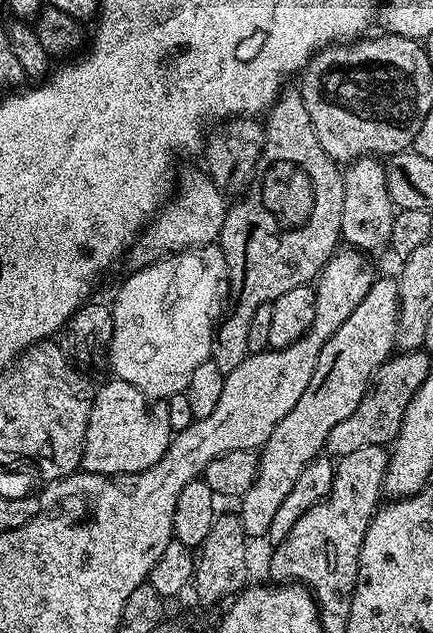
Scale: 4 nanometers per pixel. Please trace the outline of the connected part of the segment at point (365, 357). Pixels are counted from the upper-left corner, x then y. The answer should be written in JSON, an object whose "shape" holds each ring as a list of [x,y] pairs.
{"shape":[[[378,277],[373,287],[359,302],[359,308],[347,316],[339,332],[331,336],[331,340],[319,352],[319,360],[315,364],[315,376],[311,376],[311,384],[307,384],[307,392],[299,396],[299,404],[275,424],[275,432],[260,447],[257,459],[257,475],[251,488],[239,499],[239,517],[246,535],[250,539],[264,539],[271,528],[271,519],[283,504],[287,492],[295,484],[303,468],[311,464],[311,460],[324,451],[327,432],[335,428],[342,420],[347,420],[355,408],[359,408],[359,400],[369,387],[373,374],[384,363],[390,361],[397,345],[397,317],[399,316],[399,288],[397,278]]]}

